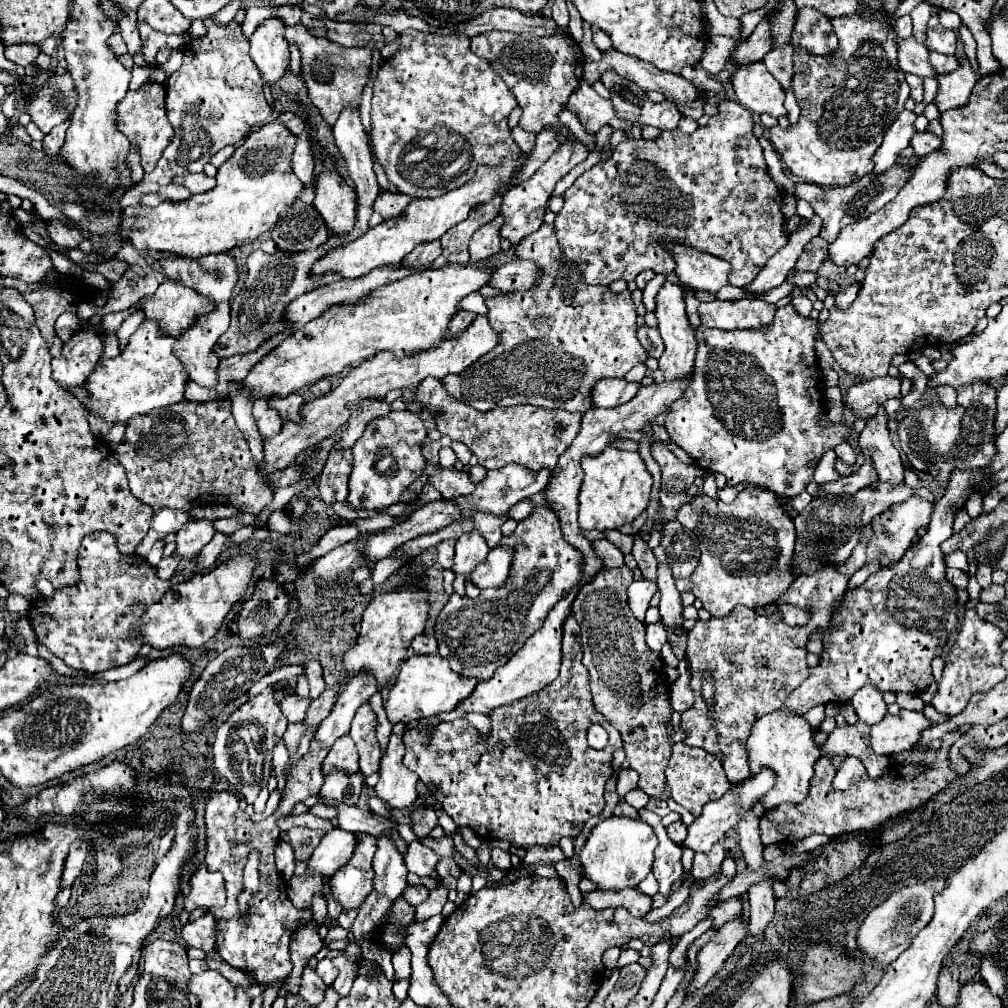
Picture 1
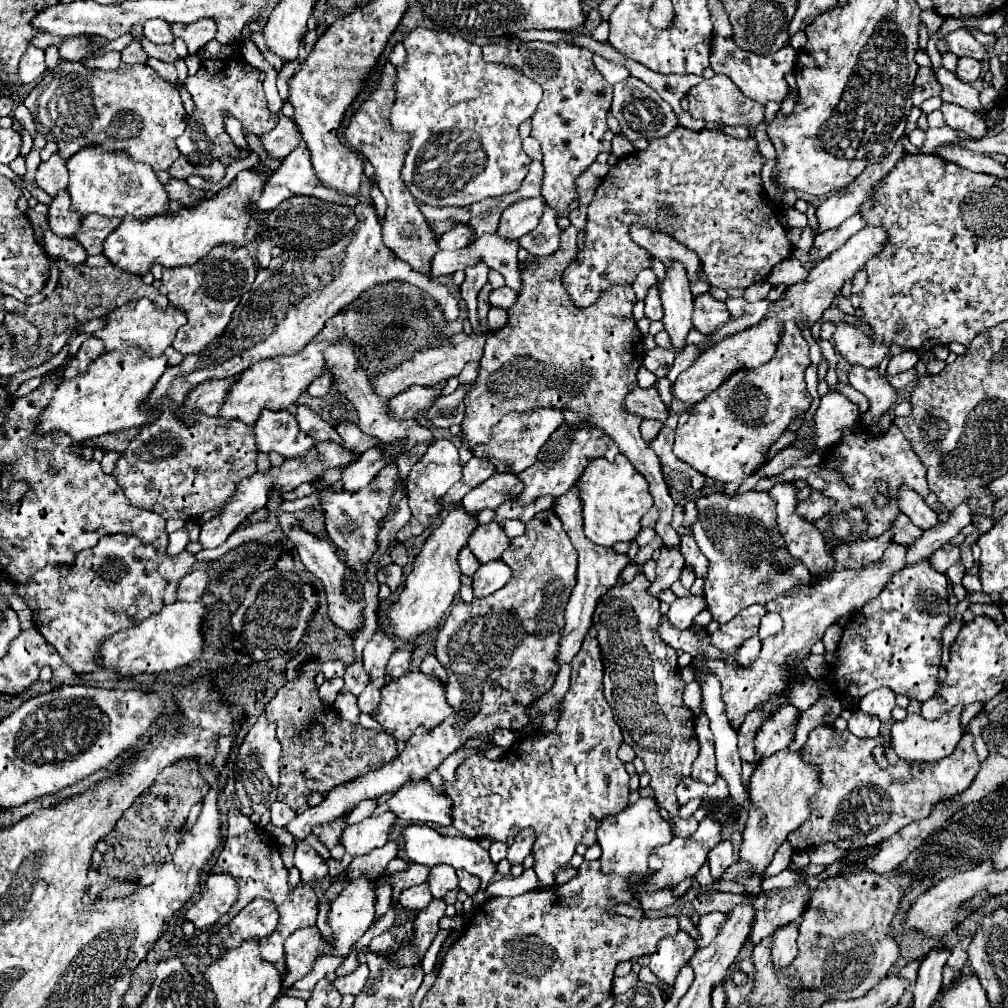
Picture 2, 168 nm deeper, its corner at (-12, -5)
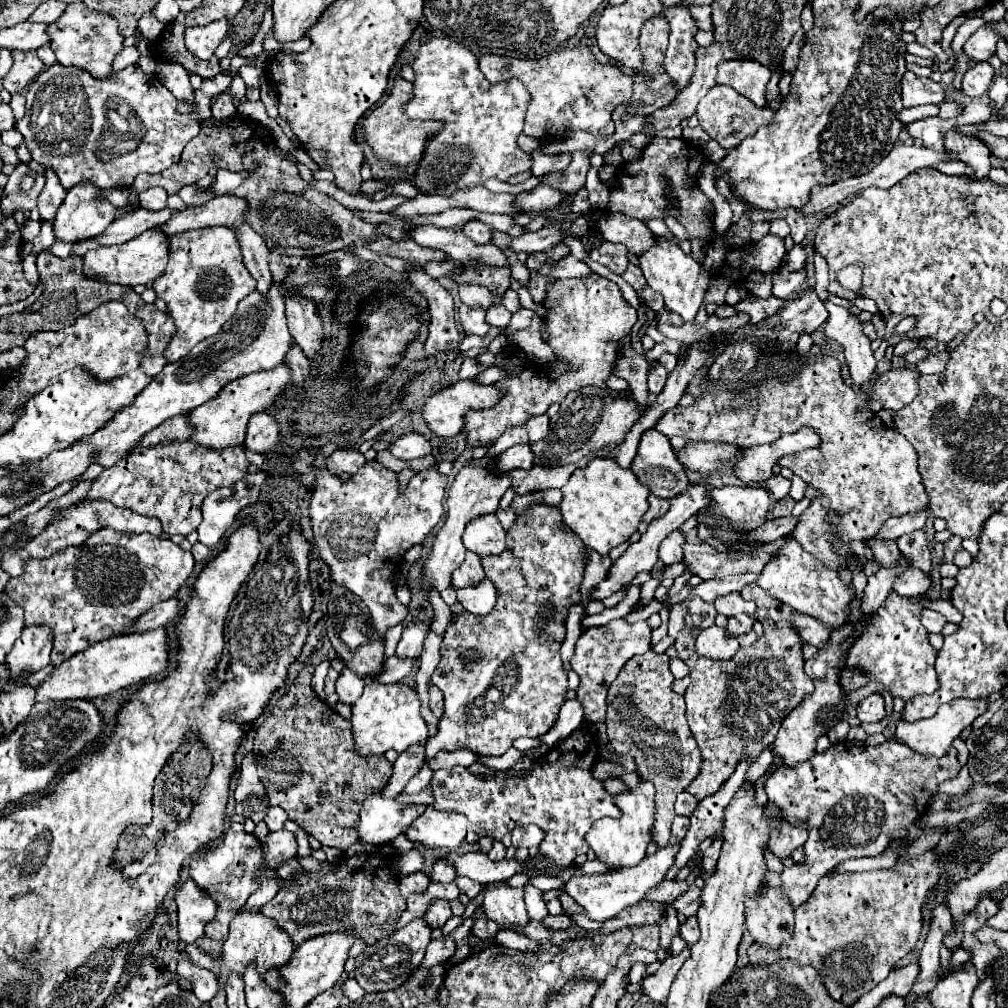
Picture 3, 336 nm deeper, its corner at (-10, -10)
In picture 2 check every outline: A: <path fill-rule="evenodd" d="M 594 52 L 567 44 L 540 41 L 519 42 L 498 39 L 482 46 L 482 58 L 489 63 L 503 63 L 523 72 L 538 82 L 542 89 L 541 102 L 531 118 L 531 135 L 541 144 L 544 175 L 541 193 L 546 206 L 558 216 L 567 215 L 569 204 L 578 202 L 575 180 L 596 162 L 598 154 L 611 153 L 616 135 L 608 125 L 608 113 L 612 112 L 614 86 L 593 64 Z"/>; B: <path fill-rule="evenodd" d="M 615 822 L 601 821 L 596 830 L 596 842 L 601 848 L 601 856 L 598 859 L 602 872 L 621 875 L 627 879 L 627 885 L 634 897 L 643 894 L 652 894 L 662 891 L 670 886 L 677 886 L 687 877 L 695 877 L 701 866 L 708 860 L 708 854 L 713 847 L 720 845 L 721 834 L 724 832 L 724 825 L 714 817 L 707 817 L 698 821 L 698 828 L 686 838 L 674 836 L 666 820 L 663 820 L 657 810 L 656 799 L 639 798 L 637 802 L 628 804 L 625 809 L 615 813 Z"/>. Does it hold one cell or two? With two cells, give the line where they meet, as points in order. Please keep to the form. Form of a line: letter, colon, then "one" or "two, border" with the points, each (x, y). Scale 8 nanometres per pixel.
A: one
B: two, border (674, 837), (651, 851), (647, 860), (651, 873), (649, 875), (632, 874), (627, 879)

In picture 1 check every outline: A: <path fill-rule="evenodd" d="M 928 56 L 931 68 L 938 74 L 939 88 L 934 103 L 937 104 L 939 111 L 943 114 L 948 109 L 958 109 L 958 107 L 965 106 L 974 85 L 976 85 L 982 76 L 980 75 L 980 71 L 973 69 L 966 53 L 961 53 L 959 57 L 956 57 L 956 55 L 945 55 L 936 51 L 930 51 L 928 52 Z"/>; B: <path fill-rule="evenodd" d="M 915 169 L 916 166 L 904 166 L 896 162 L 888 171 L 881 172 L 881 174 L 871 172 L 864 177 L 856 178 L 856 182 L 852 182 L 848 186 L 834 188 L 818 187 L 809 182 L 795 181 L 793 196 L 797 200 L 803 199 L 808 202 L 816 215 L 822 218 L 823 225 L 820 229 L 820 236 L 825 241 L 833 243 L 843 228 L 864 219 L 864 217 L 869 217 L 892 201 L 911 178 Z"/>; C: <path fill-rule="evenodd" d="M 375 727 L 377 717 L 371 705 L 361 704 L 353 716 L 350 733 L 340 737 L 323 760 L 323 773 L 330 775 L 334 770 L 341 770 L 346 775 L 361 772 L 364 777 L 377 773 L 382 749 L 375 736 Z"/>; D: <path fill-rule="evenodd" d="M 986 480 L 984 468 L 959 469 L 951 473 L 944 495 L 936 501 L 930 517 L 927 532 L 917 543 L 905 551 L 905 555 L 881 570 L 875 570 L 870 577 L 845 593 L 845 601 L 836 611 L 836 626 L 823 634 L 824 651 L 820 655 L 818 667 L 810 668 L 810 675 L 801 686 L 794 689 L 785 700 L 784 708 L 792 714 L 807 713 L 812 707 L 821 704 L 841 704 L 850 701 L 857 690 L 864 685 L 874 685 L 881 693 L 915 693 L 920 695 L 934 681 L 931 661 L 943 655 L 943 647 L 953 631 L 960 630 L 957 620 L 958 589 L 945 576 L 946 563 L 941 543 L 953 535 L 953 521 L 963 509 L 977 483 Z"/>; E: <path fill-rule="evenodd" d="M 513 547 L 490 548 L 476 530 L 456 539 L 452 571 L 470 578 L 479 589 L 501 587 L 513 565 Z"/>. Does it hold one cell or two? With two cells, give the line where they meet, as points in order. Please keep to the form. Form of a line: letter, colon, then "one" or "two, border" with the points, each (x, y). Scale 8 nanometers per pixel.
A: two, border (957, 57), (955, 69), (938, 75)
B: one
C: two, border (349, 734), (357, 751), (360, 771)
D: one
E: two, border (490, 548), (484, 561), (472, 571), (469, 575), (470, 577)

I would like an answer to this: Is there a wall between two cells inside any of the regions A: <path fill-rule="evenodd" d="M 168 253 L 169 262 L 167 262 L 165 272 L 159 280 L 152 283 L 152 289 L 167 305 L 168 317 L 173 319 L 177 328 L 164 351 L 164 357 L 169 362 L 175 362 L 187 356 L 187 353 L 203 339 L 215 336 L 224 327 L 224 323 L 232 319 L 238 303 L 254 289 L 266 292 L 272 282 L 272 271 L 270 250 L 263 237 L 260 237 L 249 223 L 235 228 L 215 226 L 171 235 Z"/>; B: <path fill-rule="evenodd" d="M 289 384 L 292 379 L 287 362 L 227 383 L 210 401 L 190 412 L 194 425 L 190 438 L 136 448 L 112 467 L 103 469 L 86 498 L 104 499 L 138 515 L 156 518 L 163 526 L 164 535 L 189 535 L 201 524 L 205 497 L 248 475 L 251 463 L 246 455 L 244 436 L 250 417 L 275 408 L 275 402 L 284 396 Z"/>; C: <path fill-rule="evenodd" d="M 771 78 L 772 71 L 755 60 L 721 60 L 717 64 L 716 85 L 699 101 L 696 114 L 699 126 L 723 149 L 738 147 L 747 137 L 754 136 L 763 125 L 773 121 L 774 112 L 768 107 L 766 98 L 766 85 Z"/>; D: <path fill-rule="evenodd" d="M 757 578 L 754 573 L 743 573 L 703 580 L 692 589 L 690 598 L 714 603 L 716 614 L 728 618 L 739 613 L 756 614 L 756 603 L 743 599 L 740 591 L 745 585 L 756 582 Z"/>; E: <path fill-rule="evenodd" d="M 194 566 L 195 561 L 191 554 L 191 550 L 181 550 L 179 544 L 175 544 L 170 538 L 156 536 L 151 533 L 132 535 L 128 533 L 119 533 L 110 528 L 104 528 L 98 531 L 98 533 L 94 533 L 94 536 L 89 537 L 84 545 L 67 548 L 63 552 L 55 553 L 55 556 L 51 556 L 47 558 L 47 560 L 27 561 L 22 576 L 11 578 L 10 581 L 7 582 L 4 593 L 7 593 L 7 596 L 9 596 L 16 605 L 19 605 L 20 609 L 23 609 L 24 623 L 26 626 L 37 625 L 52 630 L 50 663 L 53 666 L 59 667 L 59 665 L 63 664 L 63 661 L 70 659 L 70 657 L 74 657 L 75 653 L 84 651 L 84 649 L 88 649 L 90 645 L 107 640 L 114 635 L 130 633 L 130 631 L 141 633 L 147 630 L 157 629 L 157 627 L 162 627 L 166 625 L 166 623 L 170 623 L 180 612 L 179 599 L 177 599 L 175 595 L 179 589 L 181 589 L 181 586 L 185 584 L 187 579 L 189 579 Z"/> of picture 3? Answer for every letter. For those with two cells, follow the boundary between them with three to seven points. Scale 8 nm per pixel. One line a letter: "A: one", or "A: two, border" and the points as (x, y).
A: two, border (234, 228), (233, 230), (239, 241), (243, 262), (254, 278), (256, 288)
B: two, border (190, 438), (200, 444), (213, 448), (243, 444)
C: two, border (716, 84), (727, 84), (735, 91), (746, 96), (757, 106), (767, 106)
D: two, border (739, 592), (732, 591), (722, 594), (714, 602)
E: two, border (174, 596), (164, 598), (155, 604), (137, 620), (133, 630)

